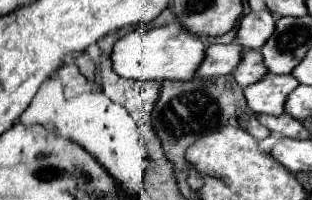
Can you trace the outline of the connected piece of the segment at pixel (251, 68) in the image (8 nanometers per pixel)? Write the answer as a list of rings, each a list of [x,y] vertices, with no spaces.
[[[250,49],[250,51],[244,51],[242,55],[244,57],[234,71],[234,79],[240,87],[248,87],[260,81],[268,73],[268,69],[264,69],[264,57],[260,57],[260,51]]]

